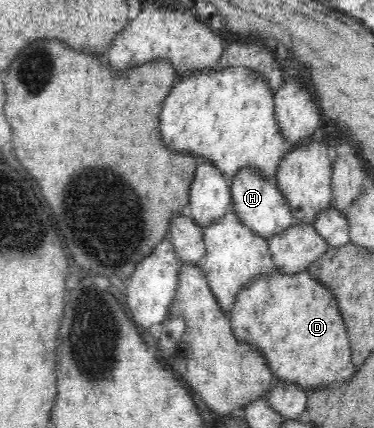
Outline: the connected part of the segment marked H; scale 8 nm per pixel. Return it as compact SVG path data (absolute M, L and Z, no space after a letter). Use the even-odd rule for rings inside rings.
M244 167L239 170L232 178L230 186L230 196L232 209L241 218L243 225L258 234L265 240L271 239L271 236L286 230L293 223L295 218L291 215L291 210L286 202L286 197L279 192L274 181L269 181L262 177L254 167Z

